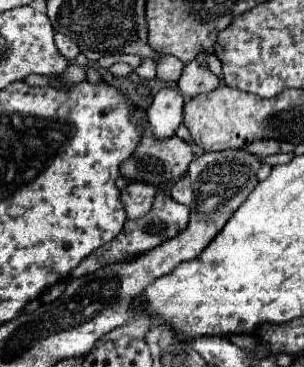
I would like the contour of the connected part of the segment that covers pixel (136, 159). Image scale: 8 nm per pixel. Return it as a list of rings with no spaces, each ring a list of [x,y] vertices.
[[[138,110],[136,118],[138,118],[138,122],[144,128],[144,138],[142,138],[142,144],[136,148],[136,152],[122,164],[122,176],[126,176],[126,180],[130,180],[130,182],[148,182],[148,184],[152,184],[156,188],[164,188],[166,182],[174,182],[174,180],[186,176],[188,166],[194,160],[190,144],[186,140],[178,138],[178,136],[172,136],[172,138],[168,138],[168,140],[164,140],[164,142],[158,144],[152,138],[152,132],[148,130],[146,112]]]

